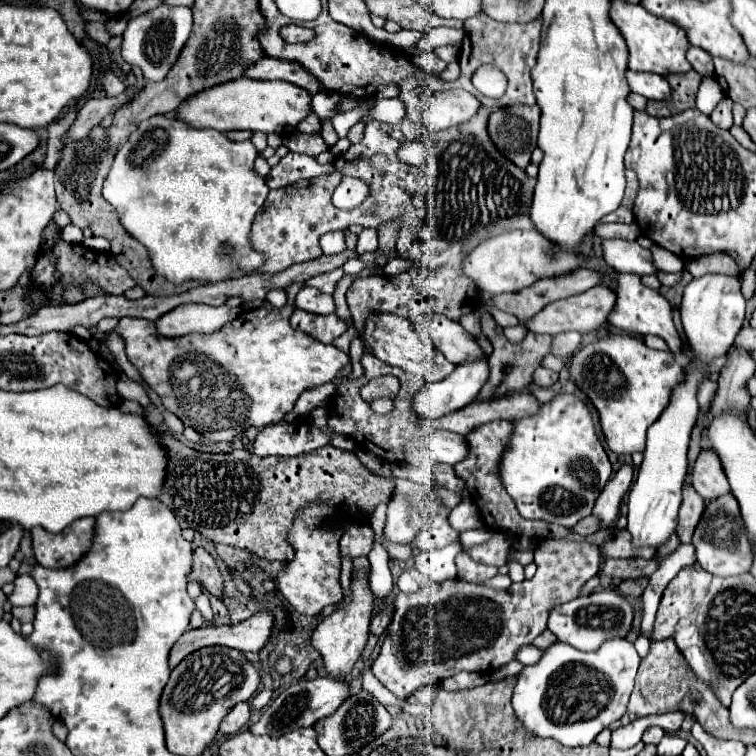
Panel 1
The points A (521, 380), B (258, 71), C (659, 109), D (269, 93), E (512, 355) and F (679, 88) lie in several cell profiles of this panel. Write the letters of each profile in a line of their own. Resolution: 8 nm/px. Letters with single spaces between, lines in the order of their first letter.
A E
B
C F
D

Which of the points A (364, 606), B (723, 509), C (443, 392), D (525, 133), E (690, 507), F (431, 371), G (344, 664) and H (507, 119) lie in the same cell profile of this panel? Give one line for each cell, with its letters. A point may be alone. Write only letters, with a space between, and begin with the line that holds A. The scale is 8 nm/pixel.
A G
B
C
D H
E
F

